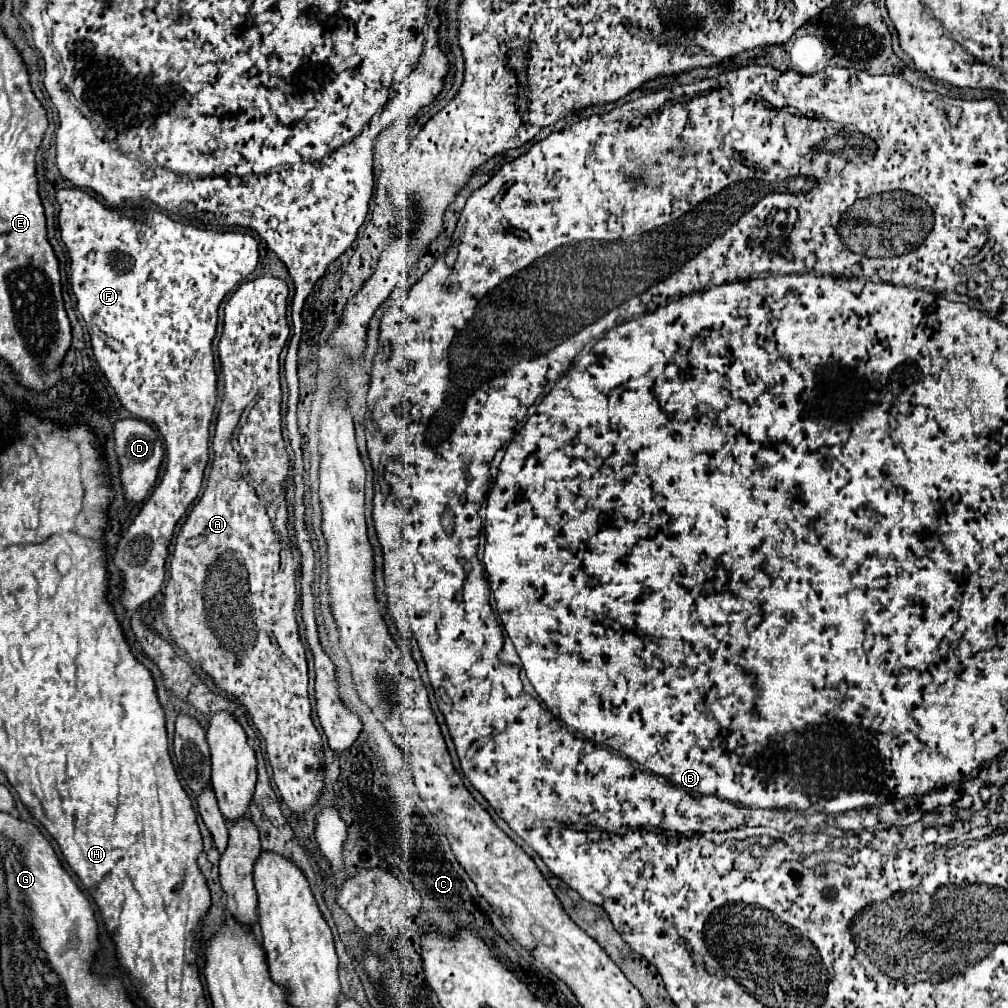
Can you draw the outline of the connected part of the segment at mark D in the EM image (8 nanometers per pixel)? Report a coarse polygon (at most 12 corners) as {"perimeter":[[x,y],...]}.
{"perimeter":[[113,422],[125,502],[153,488],[163,442],[147,422]]}

